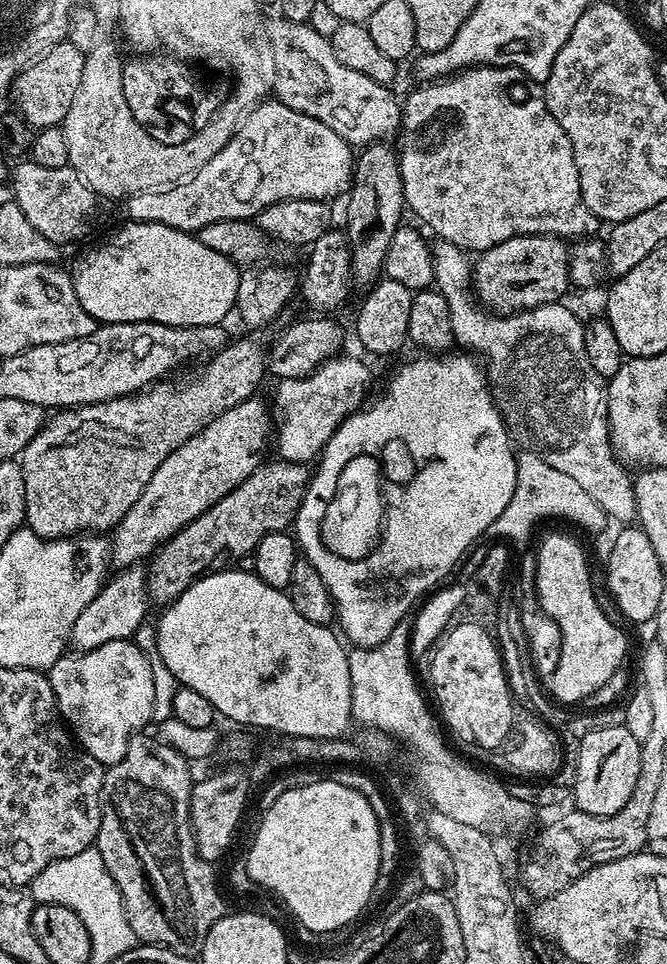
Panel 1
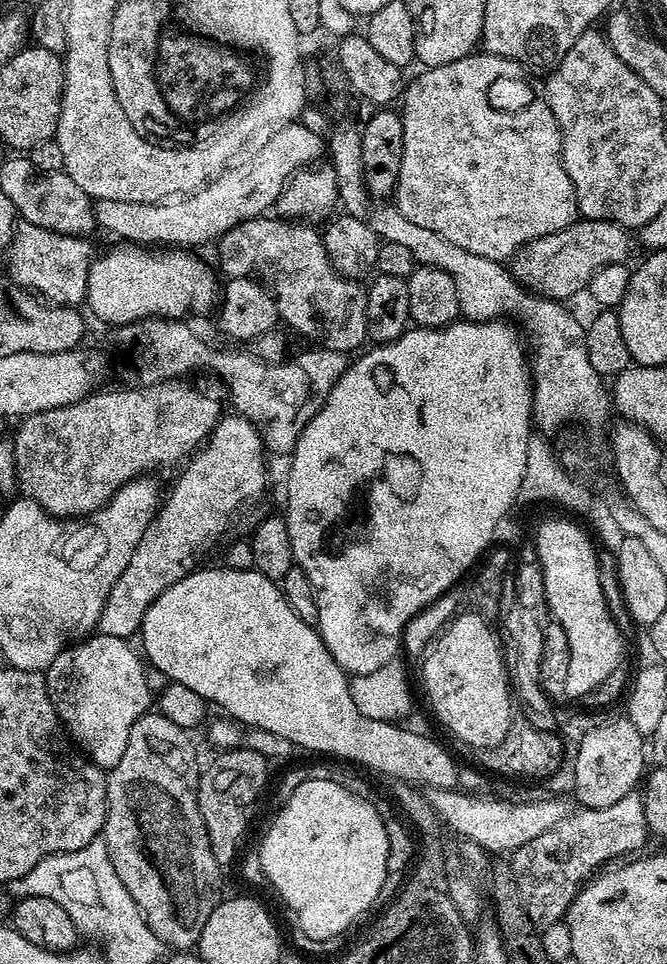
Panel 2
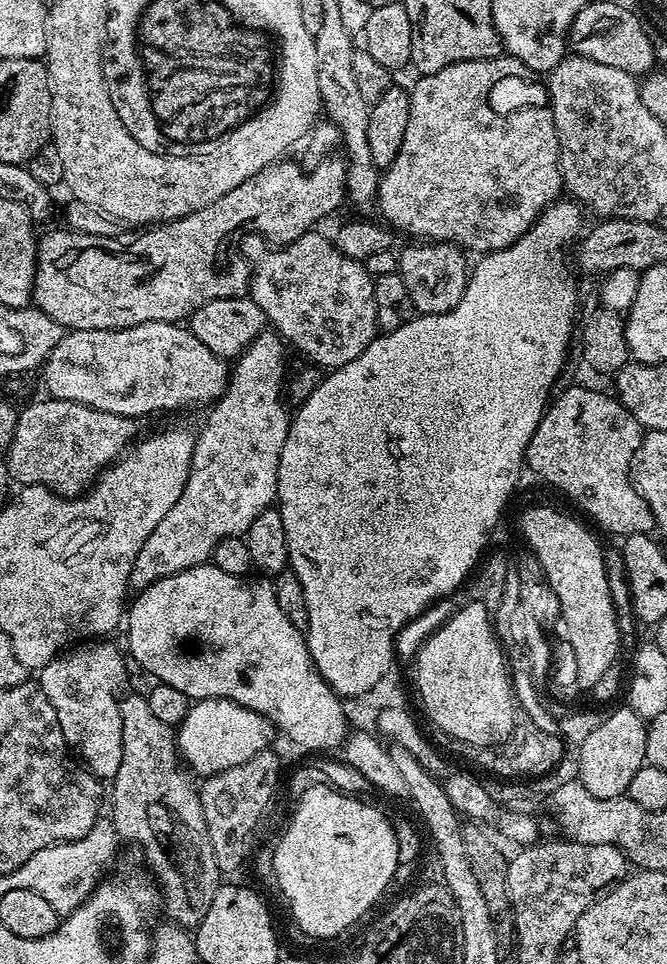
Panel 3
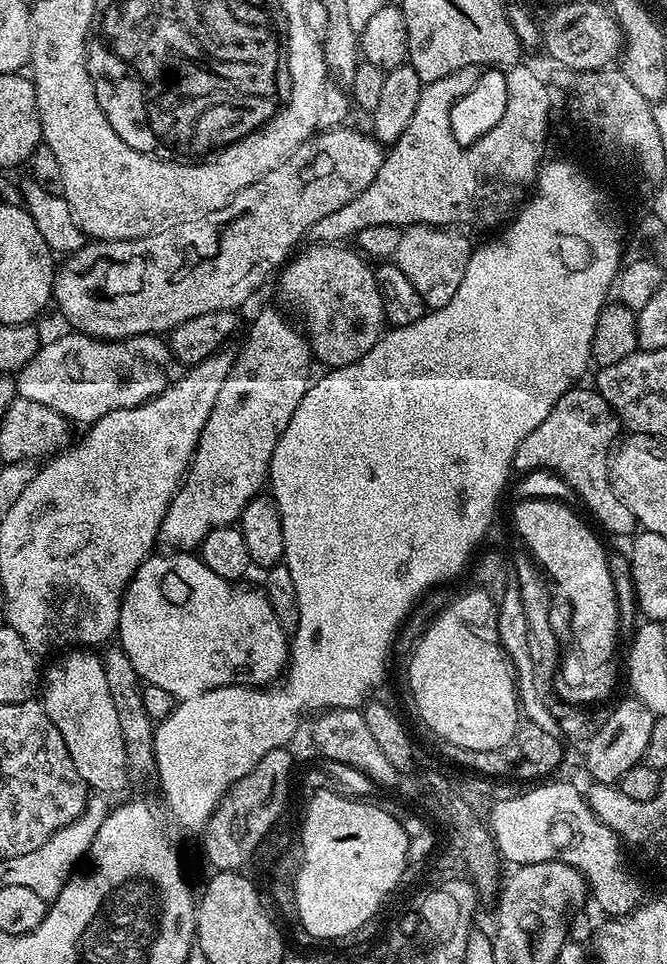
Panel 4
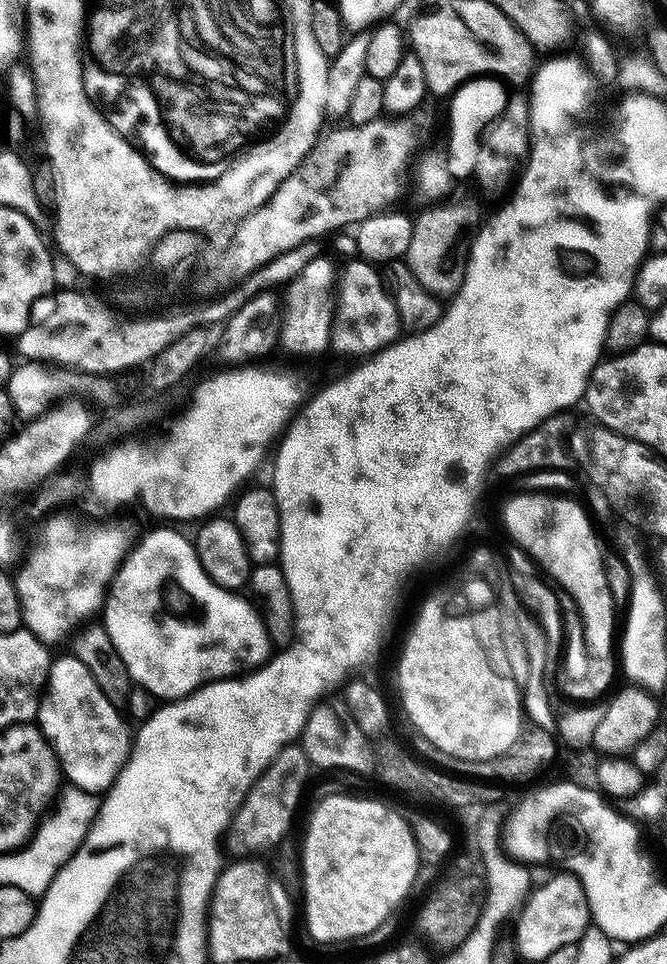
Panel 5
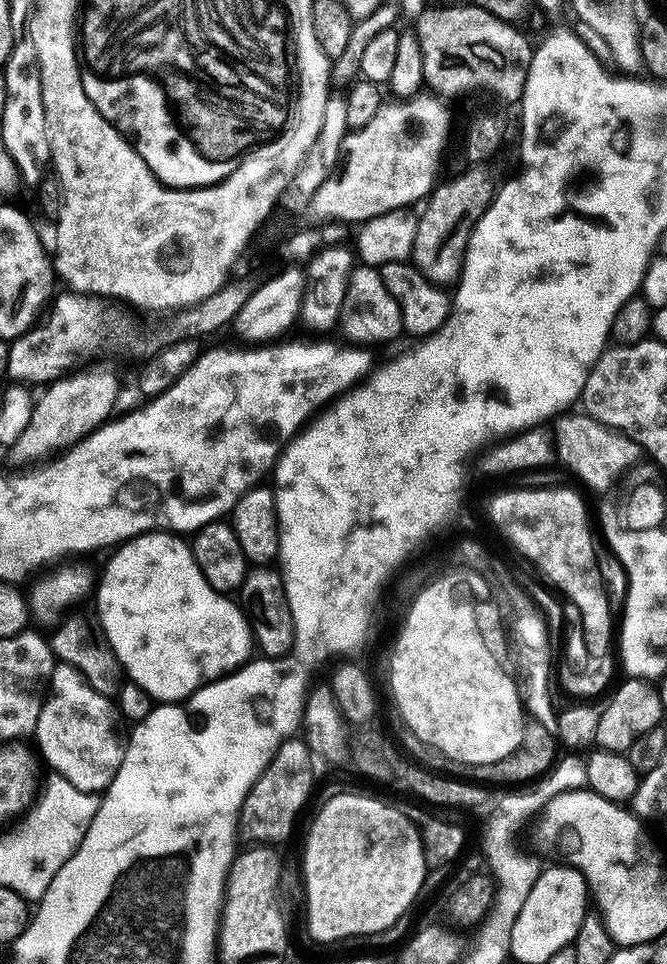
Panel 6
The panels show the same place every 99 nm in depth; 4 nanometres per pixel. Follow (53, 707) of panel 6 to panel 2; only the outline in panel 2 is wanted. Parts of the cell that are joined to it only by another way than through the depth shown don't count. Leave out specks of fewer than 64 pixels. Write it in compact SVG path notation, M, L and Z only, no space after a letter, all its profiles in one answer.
M92 634L60 652L46 670L46 679L48 693L69 737L78 742L88 759L98 767L110 770L118 766L122 753L126 751L126 738L130 738L130 726L149 711L148 703L154 700L154 693L147 688L146 664L137 649L125 637Z

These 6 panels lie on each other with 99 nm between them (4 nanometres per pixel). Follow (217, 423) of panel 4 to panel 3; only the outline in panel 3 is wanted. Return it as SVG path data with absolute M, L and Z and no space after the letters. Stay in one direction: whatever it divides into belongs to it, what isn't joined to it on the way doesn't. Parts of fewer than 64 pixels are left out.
M265 330L240 353L227 391L211 405L208 425L196 436L192 468L178 502L166 510L134 558L129 589L143 590L170 574L209 563L222 538L243 536L264 508L273 507L280 451L290 423L290 408L288 412L279 388L284 376L284 348L285 341L275 331Z

